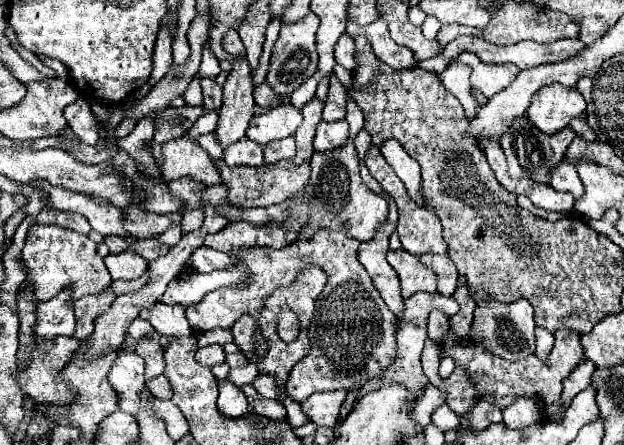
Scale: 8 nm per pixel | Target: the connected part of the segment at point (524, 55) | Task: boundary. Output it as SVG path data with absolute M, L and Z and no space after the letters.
M468 35L468 37L456 37L454 41L450 41L444 51L438 55L438 57L432 57L432 59L426 59L420 63L420 67L424 67L426 71L430 73L436 73L440 75L450 63L452 59L456 59L460 53L464 51L470 51L470 53L476 53L484 63L514 63L518 65L520 69L530 69L530 67L538 67L538 65L546 65L546 63L556 63L556 61L564 61L564 59L570 59L574 55L578 55L586 45L580 41L580 39L560 39L556 43L534 43L534 41L520 41L516 45L504 45L504 47L498 47L498 45L490 45L486 43L482 37L474 37L474 35Z

